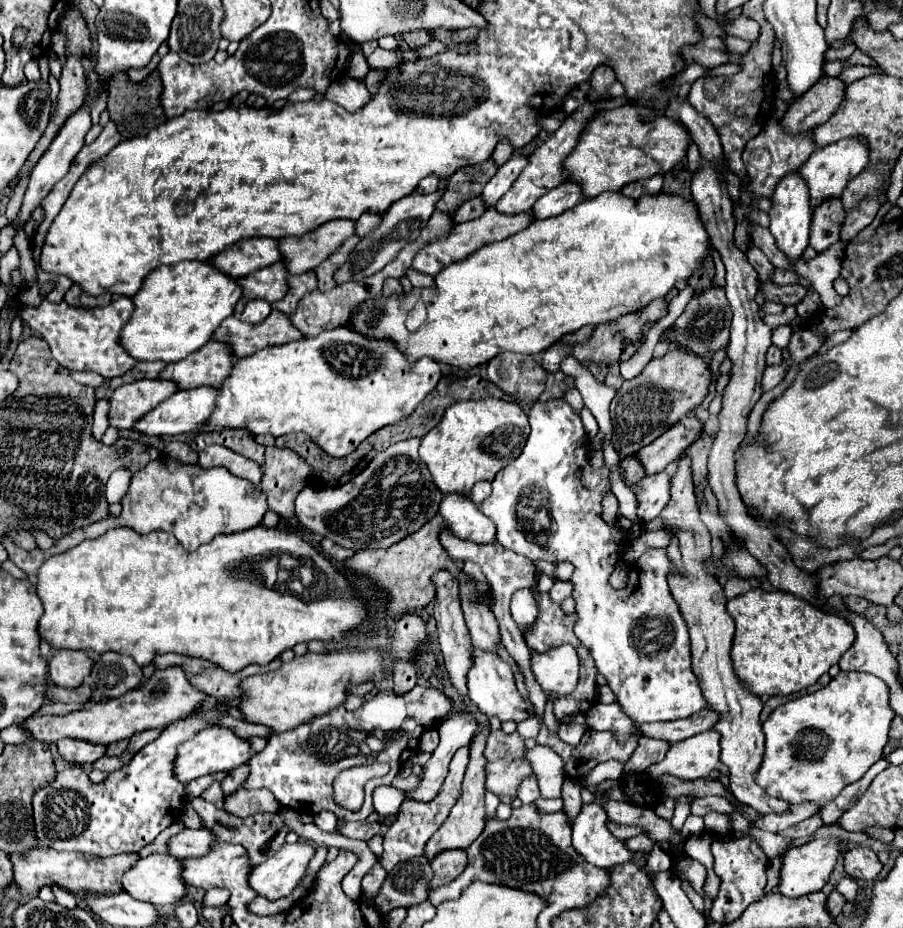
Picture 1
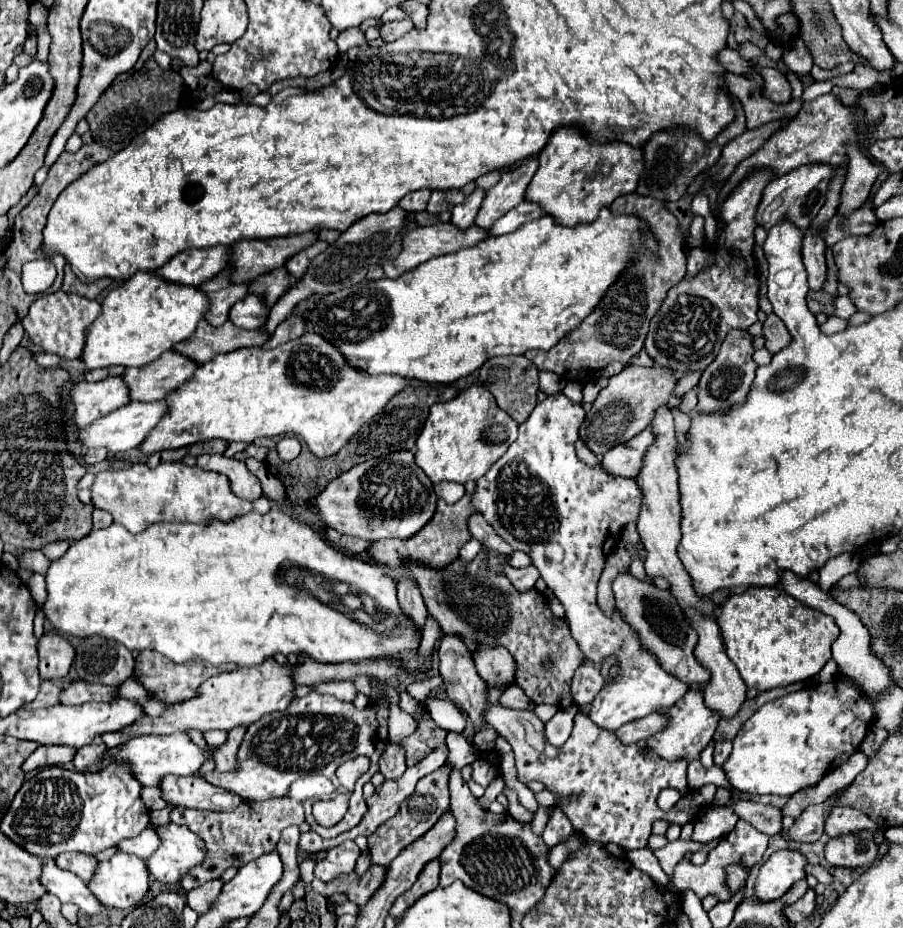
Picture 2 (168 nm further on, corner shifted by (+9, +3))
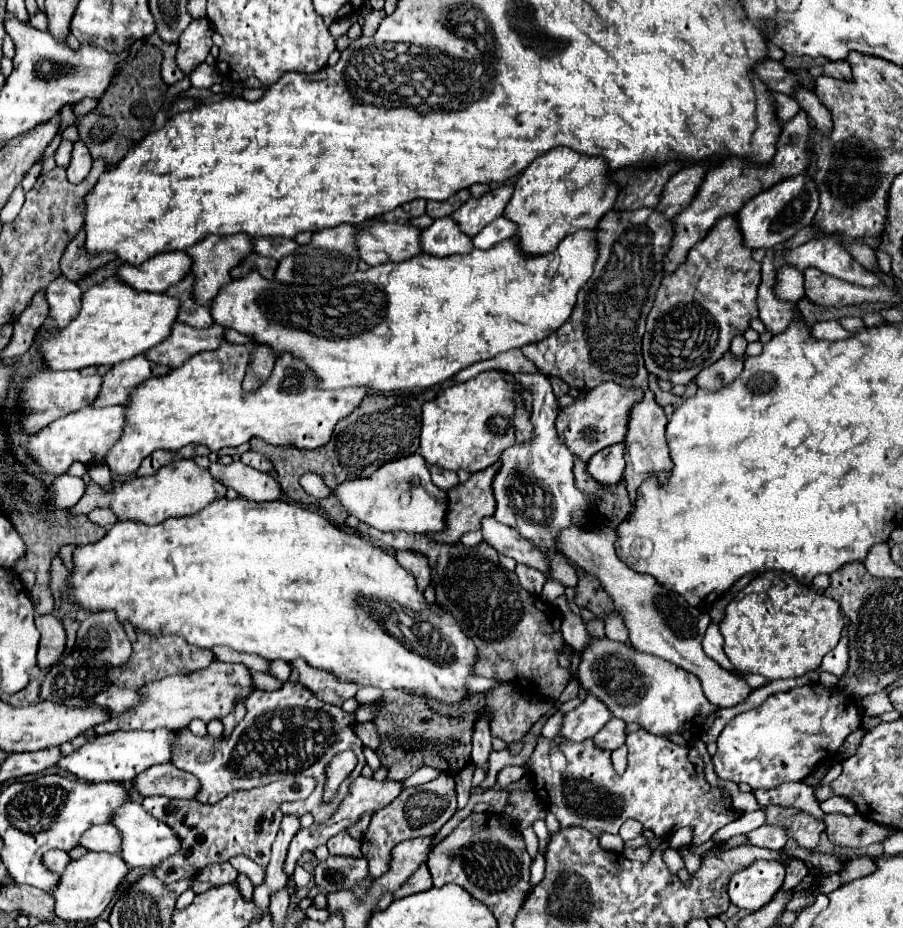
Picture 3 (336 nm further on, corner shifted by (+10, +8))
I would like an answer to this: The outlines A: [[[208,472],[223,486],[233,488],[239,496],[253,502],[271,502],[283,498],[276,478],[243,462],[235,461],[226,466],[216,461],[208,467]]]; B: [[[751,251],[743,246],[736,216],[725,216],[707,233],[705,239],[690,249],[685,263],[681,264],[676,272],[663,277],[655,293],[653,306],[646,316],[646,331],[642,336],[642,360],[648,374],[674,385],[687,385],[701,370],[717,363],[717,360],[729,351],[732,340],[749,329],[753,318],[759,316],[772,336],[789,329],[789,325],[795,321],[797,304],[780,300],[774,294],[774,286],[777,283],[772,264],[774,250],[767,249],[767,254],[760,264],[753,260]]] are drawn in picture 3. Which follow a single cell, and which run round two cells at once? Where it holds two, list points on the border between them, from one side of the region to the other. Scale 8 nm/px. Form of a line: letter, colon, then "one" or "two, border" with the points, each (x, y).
A: one
B: two, border (760, 263), (761, 278), (756, 299), (758, 315)

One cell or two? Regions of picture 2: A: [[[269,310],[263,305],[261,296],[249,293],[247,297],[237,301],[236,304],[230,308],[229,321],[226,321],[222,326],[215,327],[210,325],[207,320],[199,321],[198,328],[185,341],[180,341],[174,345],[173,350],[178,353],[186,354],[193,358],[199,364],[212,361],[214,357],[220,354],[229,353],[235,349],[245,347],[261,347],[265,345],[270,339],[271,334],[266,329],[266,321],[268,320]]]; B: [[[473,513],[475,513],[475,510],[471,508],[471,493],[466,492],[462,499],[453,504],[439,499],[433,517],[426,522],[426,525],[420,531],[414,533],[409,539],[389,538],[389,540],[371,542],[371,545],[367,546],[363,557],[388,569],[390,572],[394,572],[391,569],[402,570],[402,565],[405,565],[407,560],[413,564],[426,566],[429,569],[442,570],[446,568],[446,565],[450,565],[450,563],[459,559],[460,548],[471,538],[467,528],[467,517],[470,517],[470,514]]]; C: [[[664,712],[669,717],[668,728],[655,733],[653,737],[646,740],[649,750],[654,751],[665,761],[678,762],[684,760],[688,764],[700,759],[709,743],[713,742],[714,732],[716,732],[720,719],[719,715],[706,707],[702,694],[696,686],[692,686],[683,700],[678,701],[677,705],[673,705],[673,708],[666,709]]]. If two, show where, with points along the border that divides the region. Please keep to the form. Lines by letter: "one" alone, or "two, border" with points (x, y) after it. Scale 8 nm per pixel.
A: two, border (229, 319), (241, 328), (250, 329), (257, 328), (262, 324), (264, 325)
B: one
C: one

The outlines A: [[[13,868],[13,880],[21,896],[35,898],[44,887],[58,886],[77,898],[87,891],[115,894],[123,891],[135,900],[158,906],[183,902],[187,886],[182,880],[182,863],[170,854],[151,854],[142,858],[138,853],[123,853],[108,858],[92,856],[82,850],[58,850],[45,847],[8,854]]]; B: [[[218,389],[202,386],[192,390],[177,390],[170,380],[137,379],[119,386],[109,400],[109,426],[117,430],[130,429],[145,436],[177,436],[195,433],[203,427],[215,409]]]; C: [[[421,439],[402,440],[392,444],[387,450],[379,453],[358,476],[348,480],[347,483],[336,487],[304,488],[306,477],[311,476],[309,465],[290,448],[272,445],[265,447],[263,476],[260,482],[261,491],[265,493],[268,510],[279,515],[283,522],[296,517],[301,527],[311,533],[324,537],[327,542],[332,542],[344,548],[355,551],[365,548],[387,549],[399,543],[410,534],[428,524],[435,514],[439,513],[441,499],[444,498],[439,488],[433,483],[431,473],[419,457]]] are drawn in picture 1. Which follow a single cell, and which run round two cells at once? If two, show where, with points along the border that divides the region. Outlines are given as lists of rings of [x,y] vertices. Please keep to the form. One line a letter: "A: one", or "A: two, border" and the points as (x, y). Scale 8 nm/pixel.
A: two, border (139, 856), (120, 877), (120, 887), (122, 890)
B: two, border (178, 391), (169, 395), (151, 411), (148, 411), (133, 427)
C: two, border (304, 488), (294, 498), (293, 513), (295, 515)

